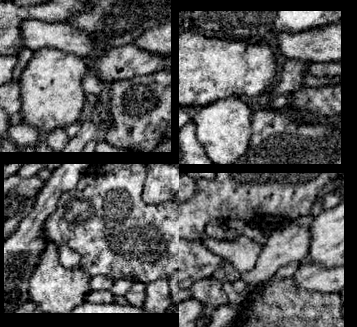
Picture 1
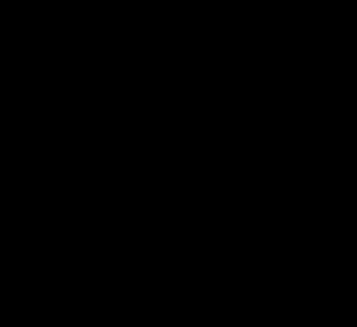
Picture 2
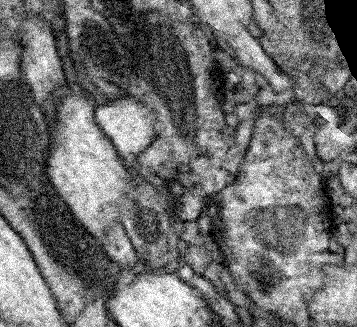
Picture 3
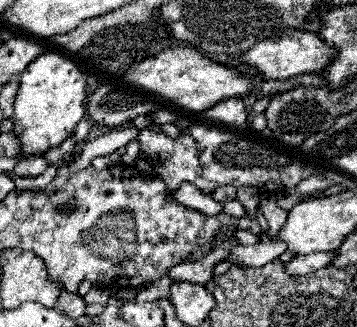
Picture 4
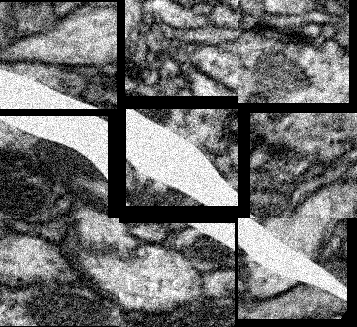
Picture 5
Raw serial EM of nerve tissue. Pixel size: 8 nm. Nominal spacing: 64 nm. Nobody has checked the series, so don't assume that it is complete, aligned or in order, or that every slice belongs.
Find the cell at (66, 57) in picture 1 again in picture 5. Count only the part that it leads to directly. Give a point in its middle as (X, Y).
(299, 225)

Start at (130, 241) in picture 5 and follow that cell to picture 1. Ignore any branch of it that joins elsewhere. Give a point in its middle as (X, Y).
(224, 127)

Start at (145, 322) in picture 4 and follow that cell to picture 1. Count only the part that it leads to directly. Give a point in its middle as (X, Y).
(158, 300)

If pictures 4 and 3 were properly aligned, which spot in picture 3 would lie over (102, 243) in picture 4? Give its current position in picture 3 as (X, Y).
(292, 238)

